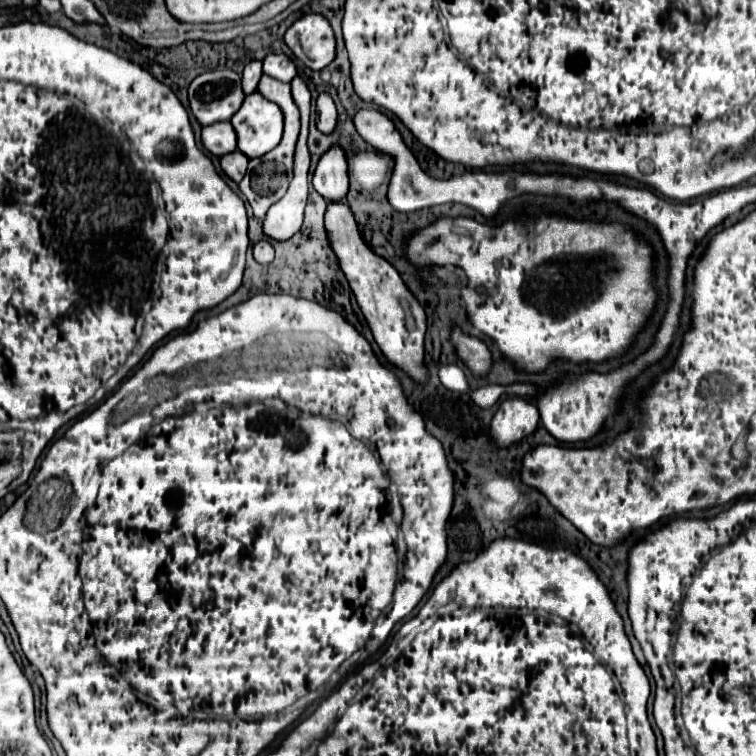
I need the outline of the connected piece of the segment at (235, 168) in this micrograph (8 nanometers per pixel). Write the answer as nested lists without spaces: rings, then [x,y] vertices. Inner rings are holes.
[[[236,150],[236,152],[230,152],[230,154],[222,156],[220,166],[222,166],[222,170],[224,170],[234,182],[240,182],[240,180],[244,178],[244,174],[246,174],[248,158],[246,158],[240,150]]]

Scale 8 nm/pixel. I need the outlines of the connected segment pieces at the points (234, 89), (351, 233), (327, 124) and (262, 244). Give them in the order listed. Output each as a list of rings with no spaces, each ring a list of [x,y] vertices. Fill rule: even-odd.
[[[230,68],[208,70],[196,76],[188,88],[192,114],[202,126],[230,120],[242,106],[242,78]]]
[[[328,202],[324,224],[326,224],[328,242],[338,258],[338,264],[362,308],[362,314],[382,354],[388,358],[388,362],[402,368],[416,382],[424,382],[428,376],[422,366],[424,334],[426,334],[424,308],[420,306],[416,296],[410,292],[410,288],[404,284],[398,270],[388,260],[384,260],[382,256],[370,250],[348,202]]]
[[[320,92],[316,98],[316,114],[318,114],[318,130],[330,134],[336,126],[336,106],[330,92]]]
[[[260,240],[254,244],[254,260],[260,264],[270,264],[274,260],[274,248],[270,244],[270,240]]]

